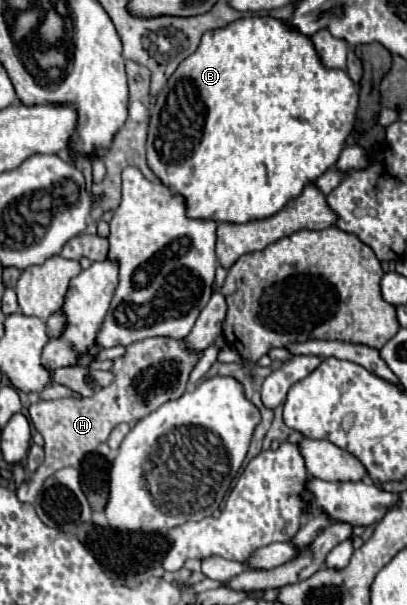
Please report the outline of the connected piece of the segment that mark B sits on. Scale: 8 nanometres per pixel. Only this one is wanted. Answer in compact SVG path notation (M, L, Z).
M244 17L238 21L228 23L226 27L206 31L198 49L186 57L178 69L168 79L166 87L158 93L158 99L152 107L152 117L148 125L148 167L158 175L158 179L172 187L176 193L186 197L188 215L194 219L214 219L214 221L228 221L228 223L248 223L256 219L266 219L278 213L290 199L298 197L302 189L312 181L316 181L326 169L334 167L340 151L344 149L344 141L354 127L358 109L358 89L352 83L350 75L342 69L328 69L322 65L314 43L308 35L294 31L286 21L274 17Z

